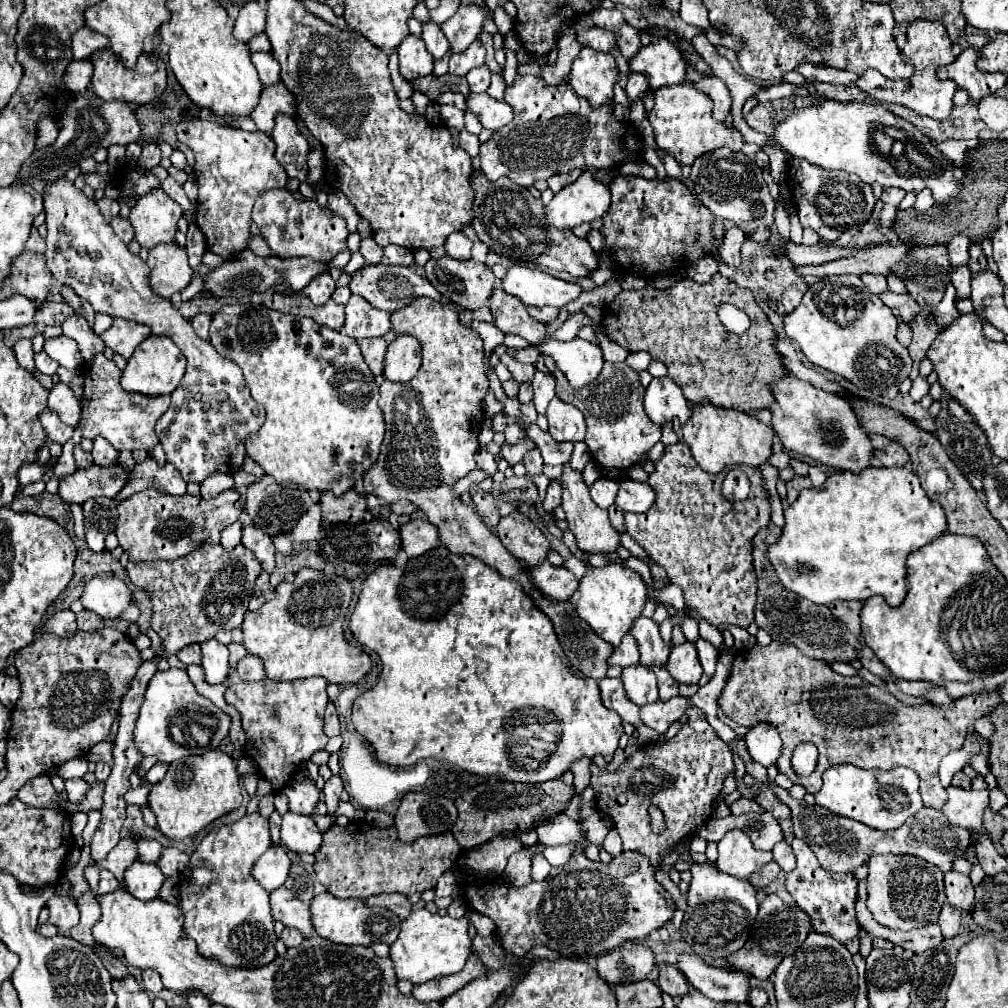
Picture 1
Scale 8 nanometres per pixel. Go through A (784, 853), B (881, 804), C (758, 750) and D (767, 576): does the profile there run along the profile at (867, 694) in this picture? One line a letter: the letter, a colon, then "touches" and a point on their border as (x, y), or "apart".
A: apart
B: touches (875, 769)
C: touches (778, 734)
D: touches (801, 651)

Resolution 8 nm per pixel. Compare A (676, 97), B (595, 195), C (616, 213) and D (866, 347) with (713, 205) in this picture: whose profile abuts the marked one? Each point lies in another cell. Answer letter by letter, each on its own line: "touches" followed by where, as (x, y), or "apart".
A: touches (715, 150)
B: apart
C: touches (708, 209)
D: apart

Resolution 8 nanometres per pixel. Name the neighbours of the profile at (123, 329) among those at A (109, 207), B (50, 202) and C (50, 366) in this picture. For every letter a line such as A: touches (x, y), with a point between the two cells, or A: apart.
A: apart
B: touches (135, 322)
C: apart

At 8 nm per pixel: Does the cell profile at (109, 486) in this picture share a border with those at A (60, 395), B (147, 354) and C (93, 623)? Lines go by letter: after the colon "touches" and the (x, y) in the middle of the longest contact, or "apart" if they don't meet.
A: apart
B: apart
C: apart

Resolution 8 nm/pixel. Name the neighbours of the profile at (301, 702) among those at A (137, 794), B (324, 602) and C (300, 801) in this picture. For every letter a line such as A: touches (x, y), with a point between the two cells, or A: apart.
A: apart
B: touches (297, 678)
C: touches (287, 782)

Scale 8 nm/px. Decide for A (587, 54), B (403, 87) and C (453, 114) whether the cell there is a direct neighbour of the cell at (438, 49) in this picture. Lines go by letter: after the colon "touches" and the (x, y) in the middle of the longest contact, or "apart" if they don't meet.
A: apart
B: apart
C: apart

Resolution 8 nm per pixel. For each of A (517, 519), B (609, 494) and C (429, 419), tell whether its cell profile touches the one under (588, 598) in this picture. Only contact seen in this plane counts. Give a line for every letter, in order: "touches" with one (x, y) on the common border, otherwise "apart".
A: apart
B: apart
C: touches (589, 625)

